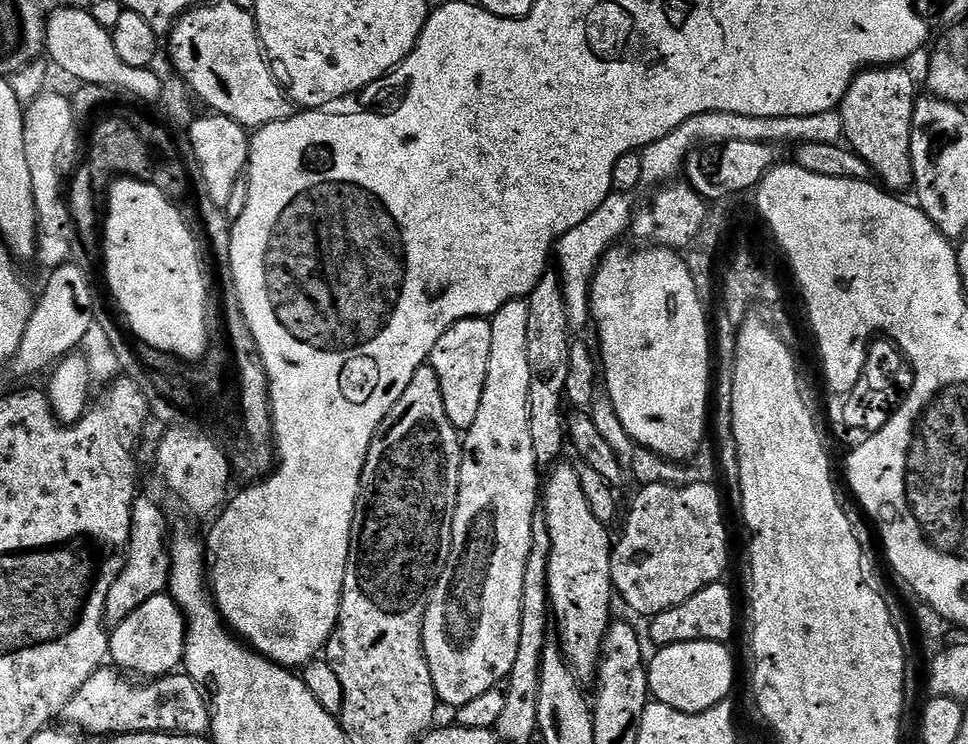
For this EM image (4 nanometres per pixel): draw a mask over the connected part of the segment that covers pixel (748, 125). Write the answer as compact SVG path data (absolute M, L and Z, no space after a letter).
M839 110L823 112L822 114L806 114L805 116L775 116L774 118L762 118L761 116L743 116L733 112L707 112L698 114L678 130L670 130L666 138L658 138L650 146L646 146L640 152L642 158L642 185L645 189L659 189L667 186L681 175L684 167L684 159L690 155L693 148L705 144L725 144L726 142L762 142L785 146L799 146L810 142L830 142L838 144L844 140L844 127L842 126L842 114Z

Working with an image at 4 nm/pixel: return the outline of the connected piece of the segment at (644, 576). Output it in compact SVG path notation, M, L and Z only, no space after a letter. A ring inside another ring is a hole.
M713 483L680 487L658 484L639 489L628 508L624 533L612 549L612 586L630 611L651 618L662 614L662 610L674 610L674 606L682 606L686 598L694 598L698 590L723 577L720 575L728 568L728 528L724 525L724 504L717 488Z

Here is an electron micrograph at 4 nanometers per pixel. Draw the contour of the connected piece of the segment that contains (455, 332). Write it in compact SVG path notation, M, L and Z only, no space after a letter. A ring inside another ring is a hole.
M470 318L450 326L438 346L434 346L430 357L430 367L438 374L438 386L442 386L442 402L446 406L446 418L457 432L467 433L478 418L478 406L482 406L482 390L486 390L486 369L490 366L490 326L491 319Z

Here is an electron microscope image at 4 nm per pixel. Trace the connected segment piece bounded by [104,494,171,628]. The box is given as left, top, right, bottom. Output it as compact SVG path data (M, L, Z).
M144 494L137 495L131 514L131 538L123 570L111 586L106 600L105 623L116 627L150 598L161 595L171 576L168 520L162 509Z

